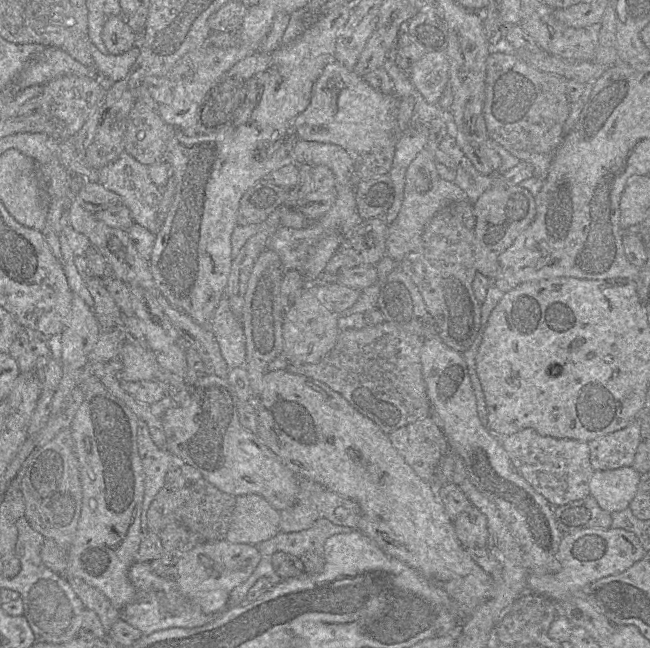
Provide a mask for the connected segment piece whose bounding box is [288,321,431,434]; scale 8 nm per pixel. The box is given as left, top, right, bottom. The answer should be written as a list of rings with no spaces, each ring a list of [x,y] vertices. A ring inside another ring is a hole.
[[[390,322],[365,325],[362,329],[340,331],[332,351],[318,363],[288,364],[288,371],[326,384],[384,433],[390,434],[431,415],[421,366],[423,341]]]

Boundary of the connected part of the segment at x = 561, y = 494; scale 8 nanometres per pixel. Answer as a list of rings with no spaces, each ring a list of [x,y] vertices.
[[[531,428],[500,439],[512,467],[551,506],[561,506],[589,495],[589,481],[594,470],[587,442],[542,436]]]

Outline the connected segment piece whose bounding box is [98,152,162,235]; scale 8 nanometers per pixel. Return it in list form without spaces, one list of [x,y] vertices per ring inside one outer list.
[[[127,153],[98,170],[98,182],[107,190],[117,194],[131,212],[133,221],[146,228],[154,235],[158,232],[157,211],[161,201],[161,188],[158,188],[149,177],[149,167],[141,164]]]

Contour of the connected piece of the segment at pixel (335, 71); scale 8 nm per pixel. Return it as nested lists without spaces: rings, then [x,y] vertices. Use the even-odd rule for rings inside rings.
[[[334,60],[327,64],[314,83],[312,92],[311,92],[311,99],[307,108],[300,113],[294,121],[293,125],[293,132],[298,139],[306,140],[306,141],[314,141],[320,143],[331,143],[338,145],[348,151],[349,153],[353,154],[356,158],[356,163],[358,164],[357,158],[372,152],[373,150],[378,150],[378,146],[381,142],[388,140],[389,138],[393,138],[395,131],[396,131],[396,111],[399,103],[399,98],[395,94],[383,94],[366,82],[366,80],[358,75],[355,74],[353,70],[346,68],[344,65],[339,63],[338,61]]]

